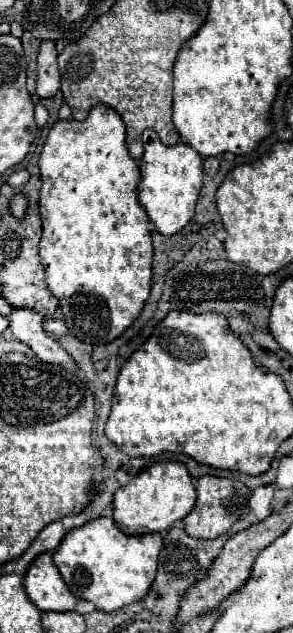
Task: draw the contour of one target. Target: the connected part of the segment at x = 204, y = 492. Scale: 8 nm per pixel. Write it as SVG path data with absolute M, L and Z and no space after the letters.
M202 476L196 484L196 506L194 510L184 518L186 532L192 538L218 538L226 534L234 522L244 518L250 512L248 500L250 500L250 490L240 482L240 480L230 480L230 478L216 478L216 476Z

